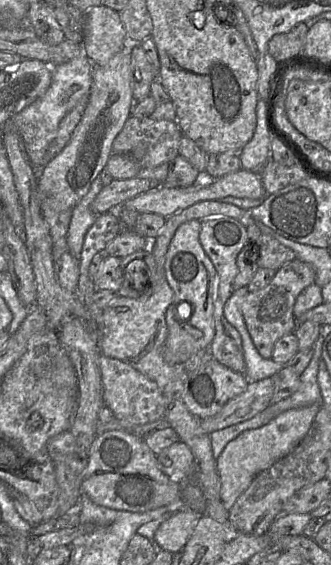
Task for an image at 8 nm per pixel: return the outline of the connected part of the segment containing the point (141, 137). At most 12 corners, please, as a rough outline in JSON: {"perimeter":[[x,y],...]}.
{"perimeter":[[131,114],[112,154],[142,168],[180,155],[176,122]]}

